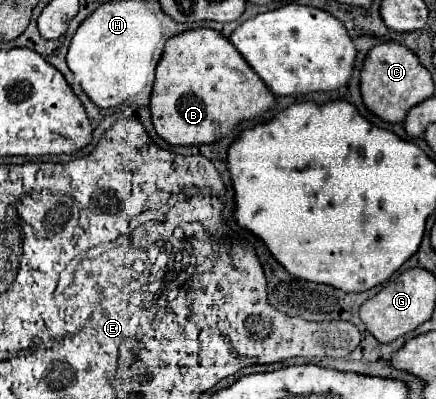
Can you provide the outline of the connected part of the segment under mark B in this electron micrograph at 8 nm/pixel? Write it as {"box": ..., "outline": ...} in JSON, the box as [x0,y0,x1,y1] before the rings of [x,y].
{"box":[149,28,277,146],"outline":[[[195,28],[177,34],[167,42],[167,48],[163,50],[163,60],[159,60],[149,110],[153,126],[165,142],[173,146],[197,146],[213,144],[225,138],[237,124],[265,114],[275,106],[275,102],[277,100],[271,94],[271,90],[263,84],[263,80],[259,80],[259,76],[255,76],[255,72],[243,60],[243,56],[235,52],[229,38],[211,28]]]}

